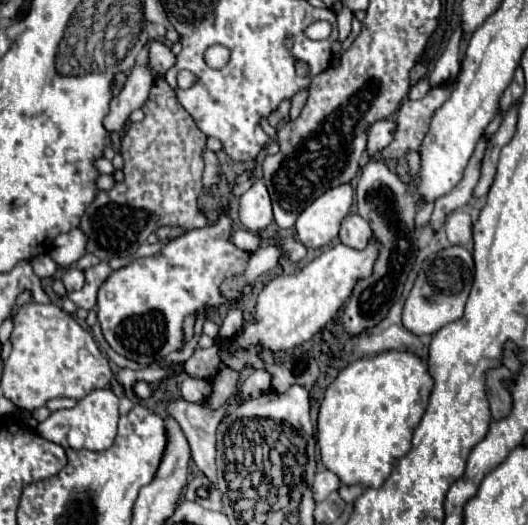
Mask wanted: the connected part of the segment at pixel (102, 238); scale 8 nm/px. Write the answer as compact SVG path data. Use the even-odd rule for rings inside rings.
M165 78L155 80L141 110L145 118L129 124L121 138L123 182L115 182L111 190L99 190L79 224L87 236L87 252L103 262L133 256L147 242L147 236L163 226L191 230L207 224L207 218L197 210L197 196L203 190L201 152L207 136L177 102Z

